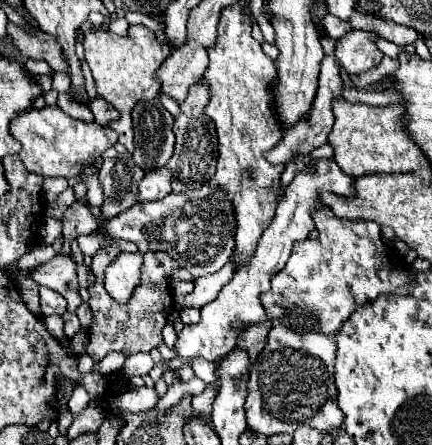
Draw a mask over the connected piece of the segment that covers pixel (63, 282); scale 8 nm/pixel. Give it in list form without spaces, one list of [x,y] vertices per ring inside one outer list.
[[[56,254],[52,260],[42,266],[34,266],[30,272],[32,280],[40,286],[48,286],[62,294],[68,302],[67,311],[75,312],[82,304],[78,294],[78,278],[76,278],[76,260],[70,254]]]

